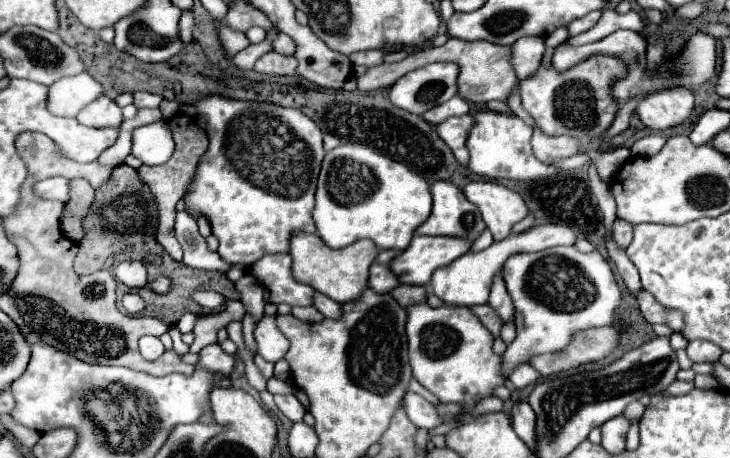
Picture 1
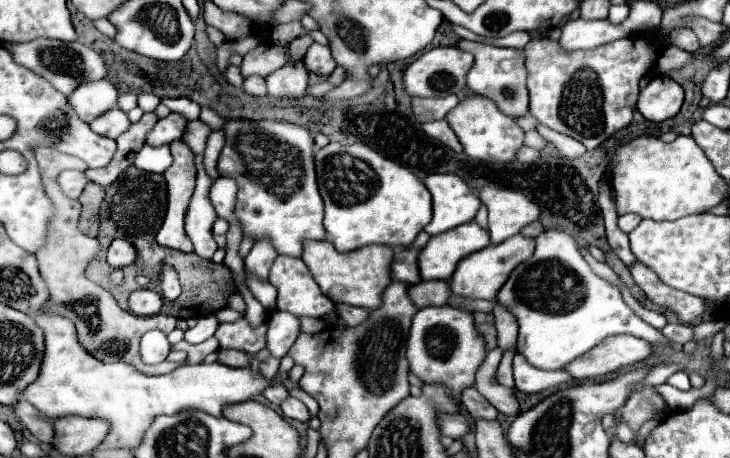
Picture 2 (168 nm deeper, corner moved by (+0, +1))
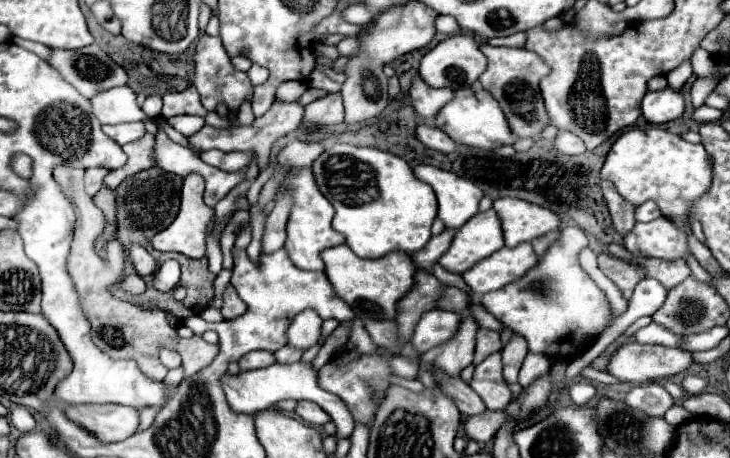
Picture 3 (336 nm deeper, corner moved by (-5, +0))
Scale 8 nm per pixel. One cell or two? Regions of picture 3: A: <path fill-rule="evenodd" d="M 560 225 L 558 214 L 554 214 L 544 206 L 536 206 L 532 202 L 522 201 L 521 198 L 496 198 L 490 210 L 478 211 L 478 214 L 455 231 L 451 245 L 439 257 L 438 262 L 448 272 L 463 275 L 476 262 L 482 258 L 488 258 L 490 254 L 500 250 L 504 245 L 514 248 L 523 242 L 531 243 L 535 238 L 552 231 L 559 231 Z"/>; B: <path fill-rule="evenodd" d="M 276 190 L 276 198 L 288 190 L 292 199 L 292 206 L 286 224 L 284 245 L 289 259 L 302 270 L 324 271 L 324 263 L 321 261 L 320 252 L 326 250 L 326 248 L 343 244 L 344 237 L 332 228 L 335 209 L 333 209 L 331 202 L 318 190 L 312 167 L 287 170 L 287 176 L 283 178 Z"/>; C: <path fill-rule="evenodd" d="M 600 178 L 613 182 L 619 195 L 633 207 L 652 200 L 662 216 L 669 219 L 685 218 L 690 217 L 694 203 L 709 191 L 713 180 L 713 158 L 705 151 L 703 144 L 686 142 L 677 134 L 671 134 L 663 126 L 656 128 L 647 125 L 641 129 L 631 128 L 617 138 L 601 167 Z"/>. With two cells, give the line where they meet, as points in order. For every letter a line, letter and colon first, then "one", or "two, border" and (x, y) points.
A: two, border (492, 207), (501, 226), (504, 244)
B: one
C: one

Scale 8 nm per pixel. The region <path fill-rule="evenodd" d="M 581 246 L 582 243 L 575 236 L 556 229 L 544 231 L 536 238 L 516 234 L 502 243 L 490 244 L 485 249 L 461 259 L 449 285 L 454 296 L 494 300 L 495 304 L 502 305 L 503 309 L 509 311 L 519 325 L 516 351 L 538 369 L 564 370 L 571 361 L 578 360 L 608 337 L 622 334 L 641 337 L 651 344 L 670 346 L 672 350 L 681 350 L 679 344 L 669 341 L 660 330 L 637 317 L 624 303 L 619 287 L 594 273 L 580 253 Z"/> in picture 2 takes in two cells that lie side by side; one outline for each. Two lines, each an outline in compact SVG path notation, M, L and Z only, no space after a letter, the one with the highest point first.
M556 229L544 231L535 238L532 257L516 266L500 286L495 304L509 311L519 325L517 353L538 369L564 370L571 361L616 335L641 337L651 344L681 350L679 344L637 317L624 303L619 287L594 273L580 253L581 246L572 234Z
M516 234L502 243L490 244L485 249L476 253L471 253L461 259L456 266L456 272L449 280L452 294L460 298L470 298L474 300L496 300L500 286L508 280L512 270L523 261L532 257L535 251L535 238L529 238Z

